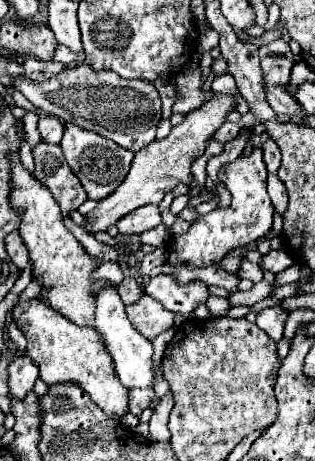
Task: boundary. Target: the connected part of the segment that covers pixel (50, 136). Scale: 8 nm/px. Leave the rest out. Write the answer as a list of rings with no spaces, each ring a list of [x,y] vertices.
[[[40,116],[38,130],[40,130],[42,142],[60,144],[60,138],[64,134],[64,124],[58,118],[54,118],[54,116]]]

